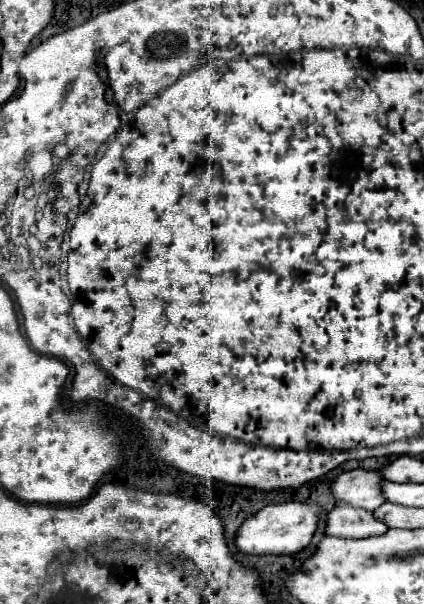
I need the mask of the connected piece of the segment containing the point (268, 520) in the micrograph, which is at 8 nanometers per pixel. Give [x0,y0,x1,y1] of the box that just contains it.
[234,503,318,555]

